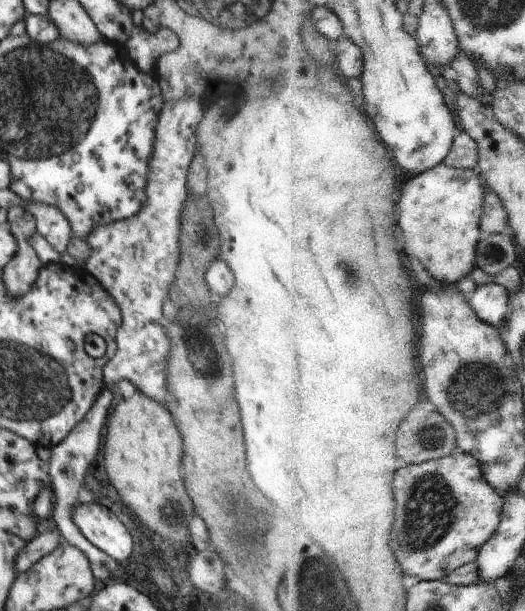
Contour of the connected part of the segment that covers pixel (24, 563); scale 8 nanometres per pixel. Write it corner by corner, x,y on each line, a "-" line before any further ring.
48,521
44,528
41,528
38,534
28,541
28,544
16,554
16,573
20,575
32,568
38,560
47,556
58,546
62,538
58,526

